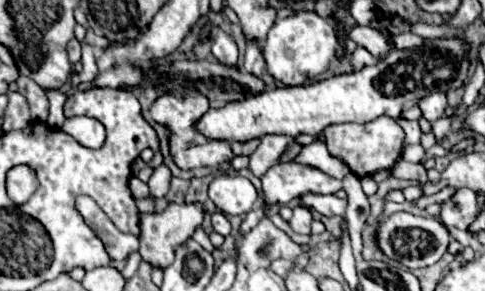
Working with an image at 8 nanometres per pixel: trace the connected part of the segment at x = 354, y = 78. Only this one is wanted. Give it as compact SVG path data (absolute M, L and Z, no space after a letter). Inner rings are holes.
M431 40L415 50L393 50L385 60L365 66L359 72L349 72L341 76L333 76L329 80L297 86L297 88L275 88L267 90L259 96L251 96L243 102L231 102L225 108L211 108L199 122L197 128L205 138L211 140L229 140L229 142L245 142L251 138L261 138L265 134L321 134L331 124L343 122L371 122L379 116L397 118L403 110L415 106L419 98L431 92L447 92L449 88L463 86L467 80L467 58L465 58L465 42L461 40Z

